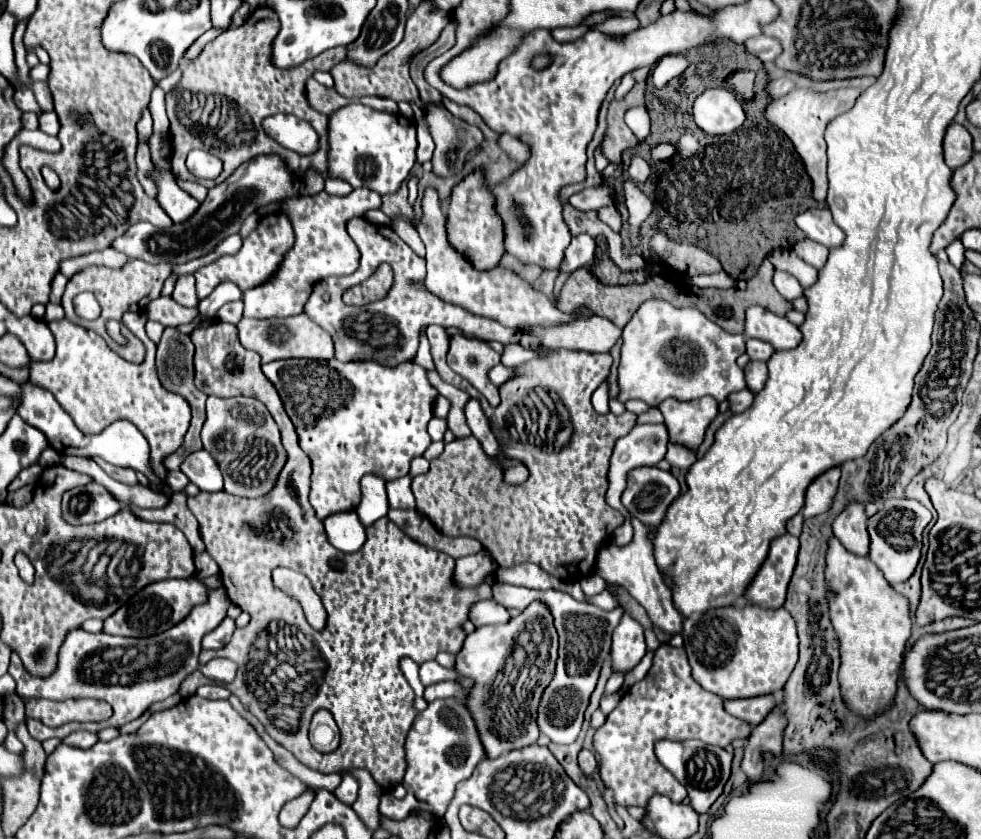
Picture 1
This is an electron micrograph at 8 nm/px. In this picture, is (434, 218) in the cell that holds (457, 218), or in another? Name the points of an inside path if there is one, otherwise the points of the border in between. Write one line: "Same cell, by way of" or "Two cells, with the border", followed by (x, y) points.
Two cells, with the border (445, 206), (449, 241), (452, 243), (452, 246), (456, 247), (458, 252), (467, 256), (467, 259), (479, 269)

